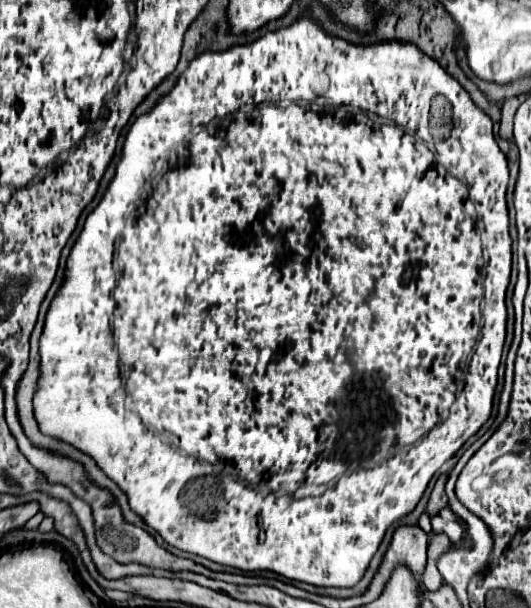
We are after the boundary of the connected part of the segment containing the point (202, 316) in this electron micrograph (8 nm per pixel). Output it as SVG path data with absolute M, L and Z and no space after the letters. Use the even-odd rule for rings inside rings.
M301 16L293 26L281 28L275 32L267 32L265 36L261 36L259 40L255 40L251 44L233 46L233 50L225 50L225 54L201 54L201 58L195 58L189 64L185 74L179 78L177 86L155 106L155 110L137 118L137 122L131 126L131 130L125 136L125 142L123 142L121 160L117 164L115 176L109 182L109 188L107 188L104 198L88 215L91 216L93 224L105 220L105 222L113 222L111 228L117 228L121 224L123 216L129 214L129 218L125 220L123 232L121 234L117 232L119 238L117 236L103 238L103 232L97 232L97 238L95 238L95 232L83 230L79 235L79 240L75 242L69 258L67 258L65 280L63 280L61 288L57 290L57 294L49 306L41 335L41 380L39 380L35 400L33 400L39 430L45 436L67 442L69 446L77 448L79 452L91 456L97 462L97 466L127 494L131 510L137 512L145 520L147 526L157 530L167 544L171 544L183 552L197 554L197 556L209 558L217 564L231 566L237 570L269 570L269 572L275 572L287 580L307 582L313 586L337 586L337 588L355 586L363 578L363 574L369 566L369 560L377 552L379 542L383 540L383 534L387 532L387 528L393 522L397 522L401 516L409 514L417 506L429 480L441 468L441 464L445 460L449 460L487 422L487 418L491 414L493 394L495 394L495 386L497 386L497 368L501 362L501 340L505 342L505 322L507 322L505 290L509 286L509 274L511 274L509 212L507 212L507 204L505 204L507 182L509 182L507 158L495 142L491 118L473 104L467 90L455 78L449 78L449 74L445 74L445 70L441 70L441 66L437 62L433 62L431 58L425 58L417 50L417 46L405 46L399 42L383 42L383 44L373 44L373 46L347 44L345 40L339 40L339 38L325 34L309 16ZM319 72L327 72L327 76L331 80L329 90L323 96L323 100L311 90L311 82ZM437 94L445 96L453 106L453 122L455 122L453 132L455 132L455 136L453 136L451 144L445 142L445 146L435 150L435 144L433 144L433 138L431 138L429 126L427 126L427 116L429 116L431 100ZM421 140L425 142L425 146L427 144L433 146L433 152L439 154L443 164L439 164L439 158L435 154L429 156L429 154L417 152L417 144ZM453 166L461 168L459 178L451 176L449 170Z

